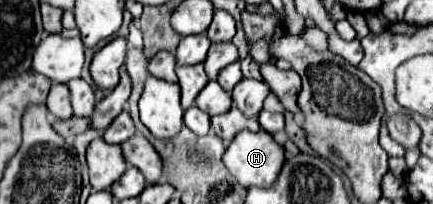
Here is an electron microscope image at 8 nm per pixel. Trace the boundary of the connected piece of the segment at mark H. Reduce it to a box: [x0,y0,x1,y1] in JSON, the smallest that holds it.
[223,130,285,188]

